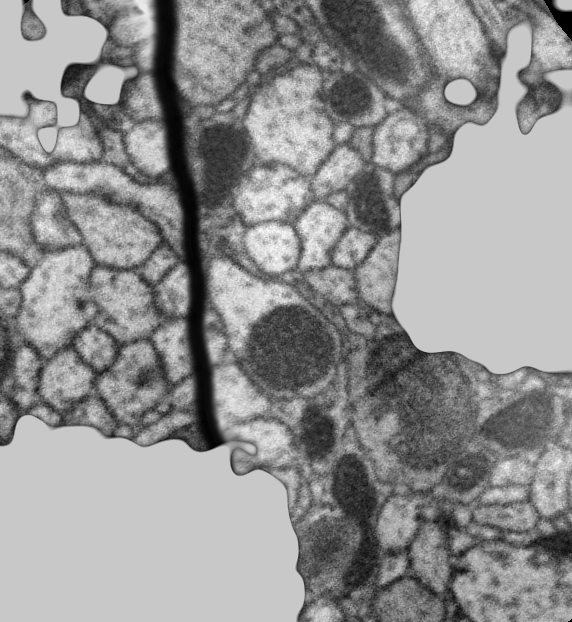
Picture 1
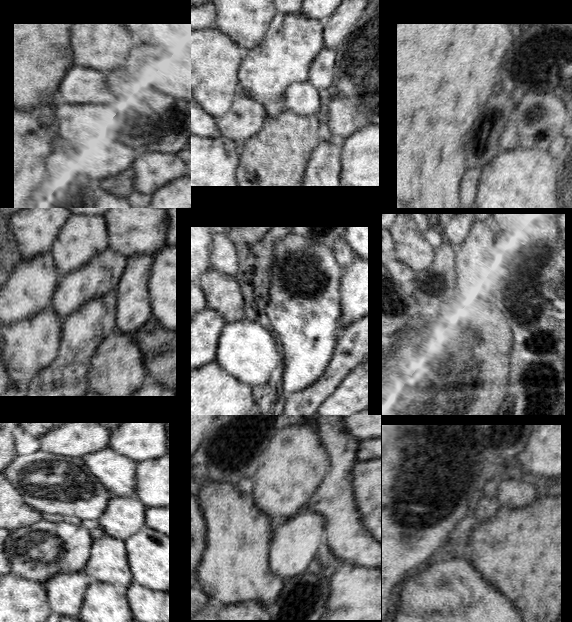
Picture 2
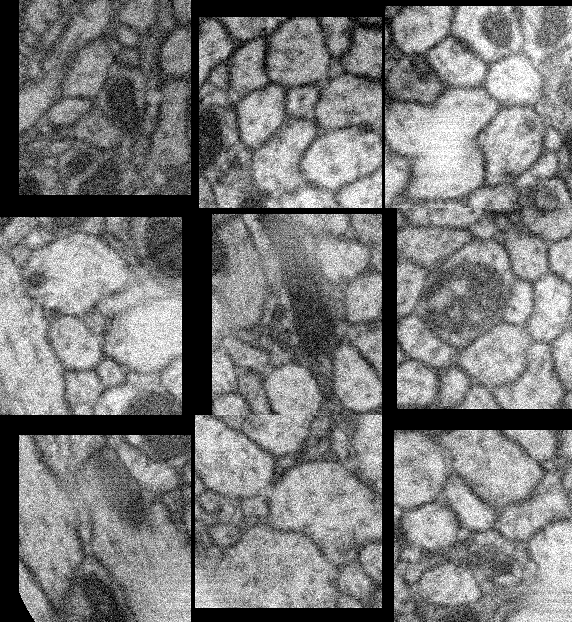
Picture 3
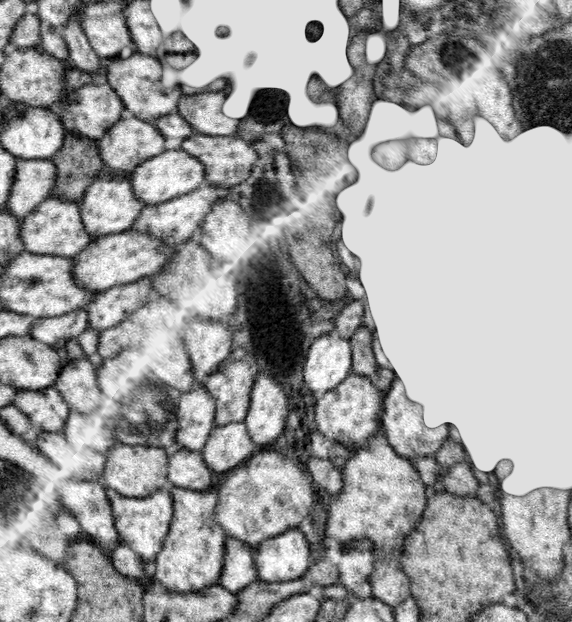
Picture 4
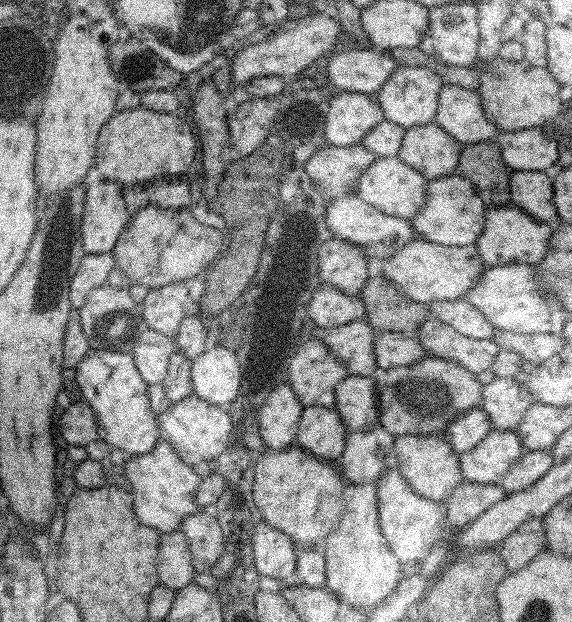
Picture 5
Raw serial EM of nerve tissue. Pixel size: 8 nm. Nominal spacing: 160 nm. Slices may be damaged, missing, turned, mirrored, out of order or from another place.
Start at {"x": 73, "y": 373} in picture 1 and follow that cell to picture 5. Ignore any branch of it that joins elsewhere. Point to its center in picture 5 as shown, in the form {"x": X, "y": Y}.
{"x": 490, "y": 462}

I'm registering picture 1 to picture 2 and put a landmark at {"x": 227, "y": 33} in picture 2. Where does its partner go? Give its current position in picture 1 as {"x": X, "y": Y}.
{"x": 122, "y": 266}

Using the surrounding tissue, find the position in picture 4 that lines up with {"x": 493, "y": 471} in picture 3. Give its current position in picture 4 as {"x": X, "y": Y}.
{"x": 190, "y": 543}

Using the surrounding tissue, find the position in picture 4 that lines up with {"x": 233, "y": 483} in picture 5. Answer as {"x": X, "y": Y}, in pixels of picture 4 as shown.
{"x": 325, "y": 484}

